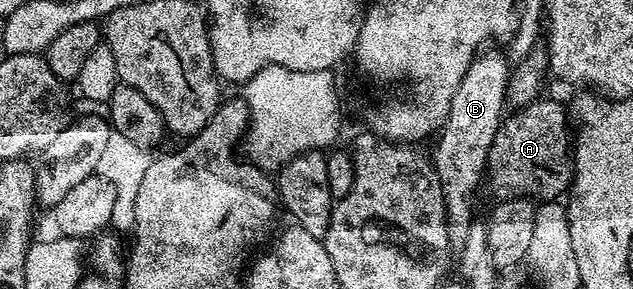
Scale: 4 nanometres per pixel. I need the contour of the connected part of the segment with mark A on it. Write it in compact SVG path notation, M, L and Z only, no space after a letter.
M540 98L504 119L487 155L485 169L486 183L491 183L496 201L530 198L535 202L555 202L570 189L572 179L573 132L564 105L562 108L555 100Z

